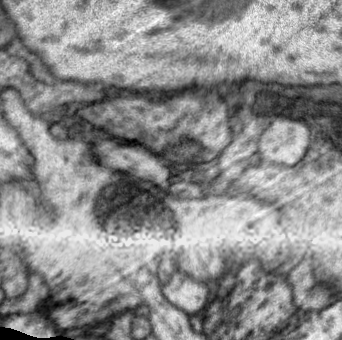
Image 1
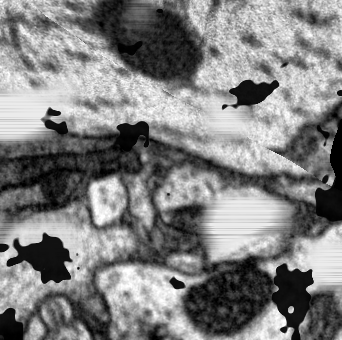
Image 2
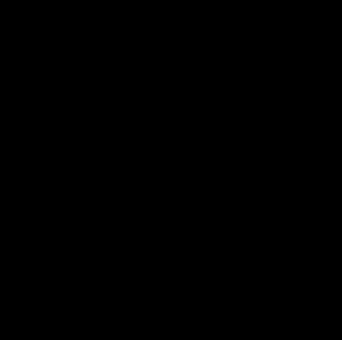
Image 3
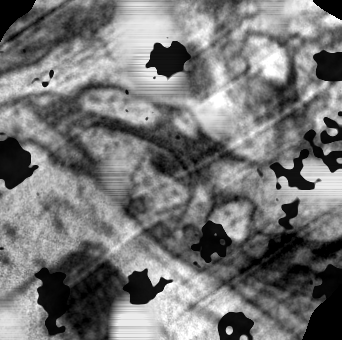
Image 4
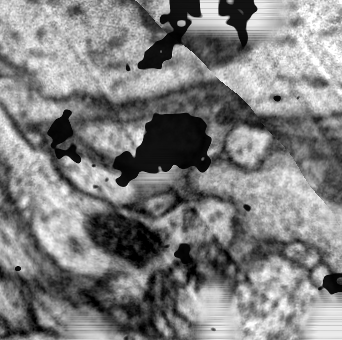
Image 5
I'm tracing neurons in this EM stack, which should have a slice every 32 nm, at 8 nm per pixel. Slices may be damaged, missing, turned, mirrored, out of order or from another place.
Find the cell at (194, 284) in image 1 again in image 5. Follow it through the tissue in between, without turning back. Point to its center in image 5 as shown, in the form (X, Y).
(198, 302)

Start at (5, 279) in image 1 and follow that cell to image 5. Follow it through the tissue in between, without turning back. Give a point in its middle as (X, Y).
(50, 314)

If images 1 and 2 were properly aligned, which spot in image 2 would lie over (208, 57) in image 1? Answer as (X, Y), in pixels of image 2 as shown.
(204, 137)

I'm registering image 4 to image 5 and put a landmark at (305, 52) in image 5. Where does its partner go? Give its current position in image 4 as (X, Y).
(189, 337)

